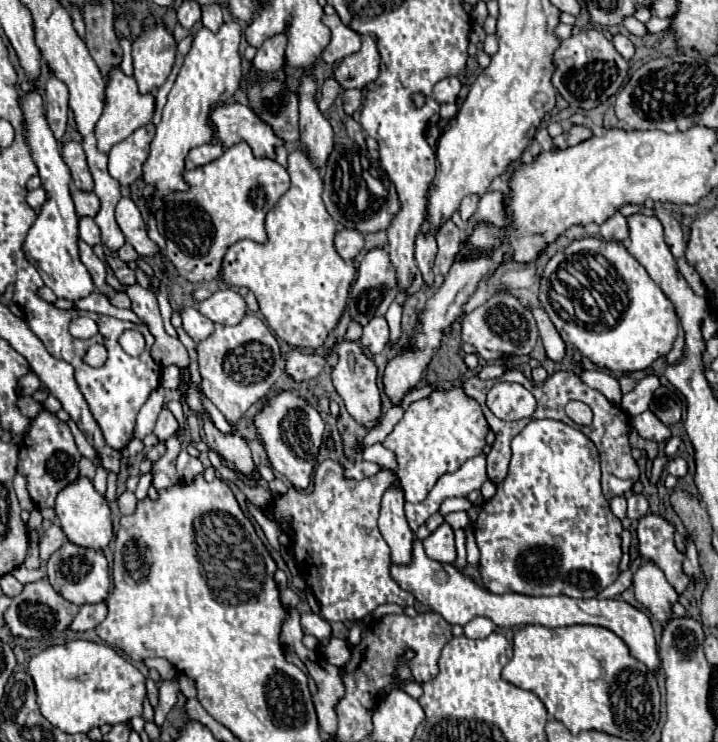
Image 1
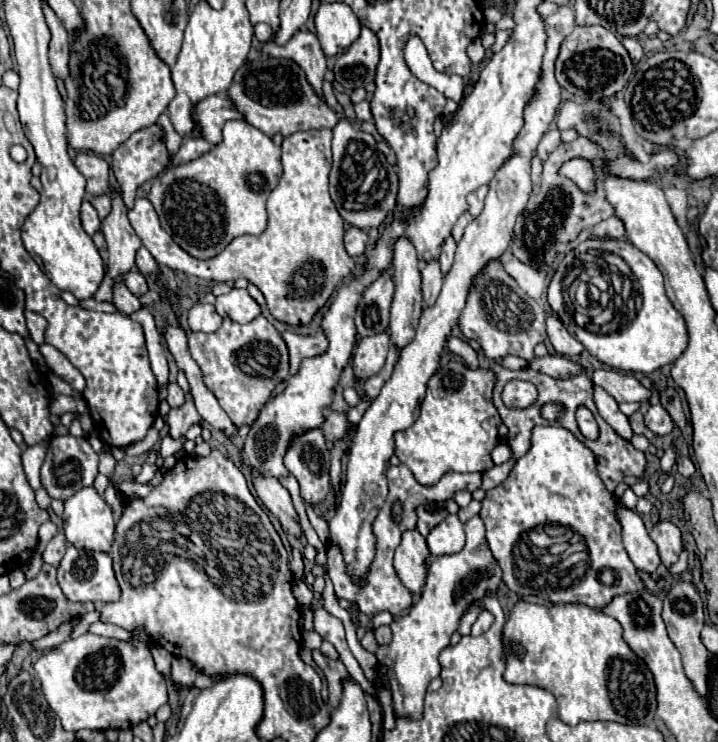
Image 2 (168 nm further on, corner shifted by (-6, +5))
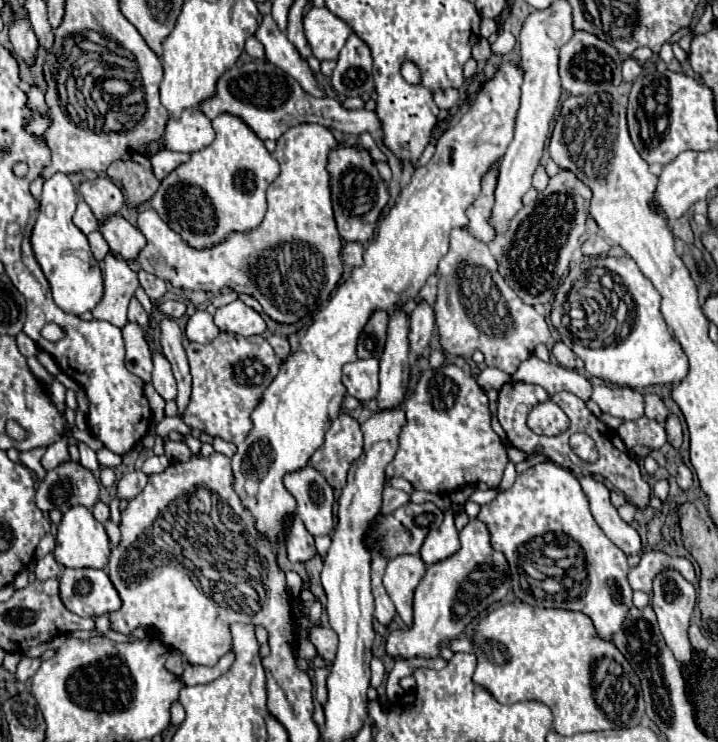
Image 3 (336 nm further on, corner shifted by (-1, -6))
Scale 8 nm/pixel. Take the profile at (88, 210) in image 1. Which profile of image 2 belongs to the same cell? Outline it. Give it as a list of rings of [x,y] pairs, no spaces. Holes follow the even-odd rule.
[[[86,195],[86,199],[88,199],[88,201],[90,201],[90,205],[98,211],[100,219],[104,219],[104,217],[110,213],[110,197],[108,197],[108,195],[100,195],[100,197]]]

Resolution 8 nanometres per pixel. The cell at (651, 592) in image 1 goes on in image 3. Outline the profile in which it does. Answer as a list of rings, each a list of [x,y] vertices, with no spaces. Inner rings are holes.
[[[581,476],[579,484],[589,500],[591,514],[599,528],[607,534],[607,538],[621,548],[627,556],[629,554],[641,554],[641,538],[635,528],[631,528],[627,522],[623,522],[617,514],[617,510],[611,506],[609,490],[603,482],[593,480],[591,476]]]

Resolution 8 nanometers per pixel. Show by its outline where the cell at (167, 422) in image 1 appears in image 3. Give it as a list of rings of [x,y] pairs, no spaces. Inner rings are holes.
[[[153,352],[153,364],[155,364],[155,370],[153,370],[153,388],[165,400],[173,400],[177,396],[177,384],[175,384],[169,360],[161,352]]]

